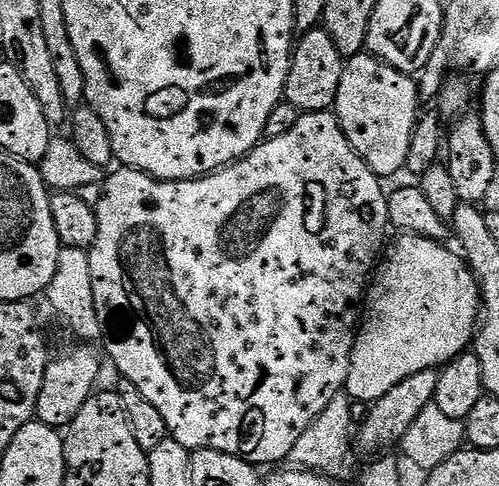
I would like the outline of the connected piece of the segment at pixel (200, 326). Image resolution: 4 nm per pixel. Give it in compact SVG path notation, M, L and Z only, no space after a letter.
M333 112L302 113L299 124L295 124L287 136L265 138L261 145L238 162L200 178L189 178L185 182L162 182L142 170L128 168L117 168L114 174L108 175L103 186L105 191L101 199L95 202L95 244L87 251L91 264L91 284L95 292L95 312L99 312L103 347L106 350L104 353L107 358L109 353L110 360L122 374L120 377L135 384L141 395L159 408L159 414L169 429L169 438L176 441L178 447L190 452L227 452L254 464L284 463L299 436L303 436L323 408L327 408L327 404L331 404L331 400L345 390L367 287L386 249L385 233L391 230L389 199L387 190L381 185L382 179L355 152Z

